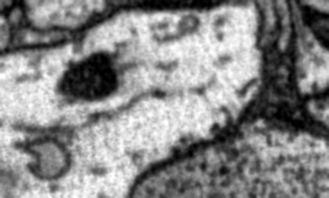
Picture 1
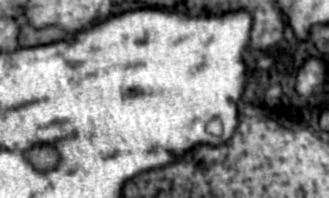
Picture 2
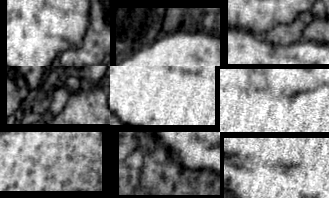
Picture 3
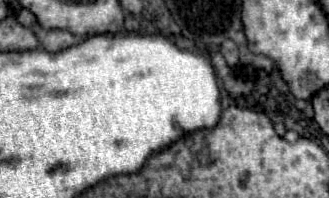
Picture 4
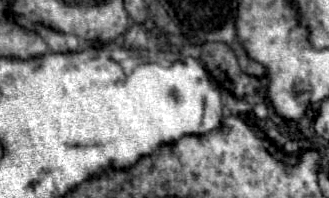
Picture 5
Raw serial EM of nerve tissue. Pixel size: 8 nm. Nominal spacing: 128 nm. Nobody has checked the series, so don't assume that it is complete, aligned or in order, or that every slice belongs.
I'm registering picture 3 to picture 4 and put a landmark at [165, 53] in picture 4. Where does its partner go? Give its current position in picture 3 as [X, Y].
[169, 60]

